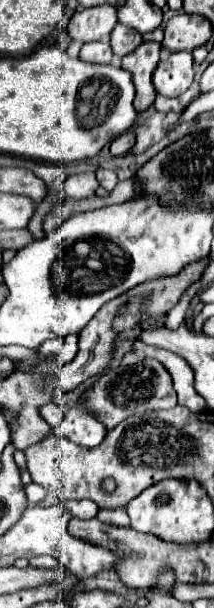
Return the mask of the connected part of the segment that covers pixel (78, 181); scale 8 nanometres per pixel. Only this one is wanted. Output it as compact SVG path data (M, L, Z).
M79 173L65 179L65 195L71 199L85 199L95 195L95 189L99 187L93 173Z

